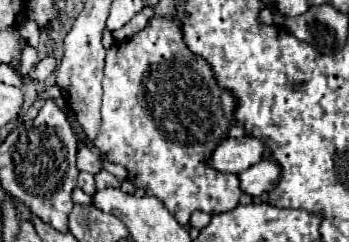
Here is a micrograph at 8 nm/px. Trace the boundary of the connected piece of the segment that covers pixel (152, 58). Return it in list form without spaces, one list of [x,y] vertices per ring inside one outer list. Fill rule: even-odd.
[[[151,18],[151,20],[147,22],[147,26],[145,26],[141,32],[137,32],[137,34],[135,34],[133,38],[129,38],[129,40],[117,42],[115,52],[107,52],[107,58],[105,58],[105,76],[103,76],[103,106],[101,106],[103,122],[101,122],[101,132],[99,132],[99,136],[97,136],[97,140],[95,140],[93,144],[99,148],[99,152],[101,152],[101,156],[103,156],[105,160],[115,162],[115,164],[123,164],[123,166],[129,170],[127,180],[129,180],[133,186],[143,188],[147,196],[159,198],[159,200],[163,202],[163,206],[177,218],[177,222],[179,222],[181,226],[187,226],[187,224],[189,224],[191,212],[203,210],[203,212],[209,212],[209,214],[219,214],[219,212],[233,210],[233,208],[239,204],[239,196],[243,194],[243,192],[239,190],[239,180],[237,180],[237,176],[211,170],[211,168],[207,168],[207,166],[203,164],[205,156],[209,156],[209,154],[215,150],[215,146],[223,140],[227,128],[235,122],[233,110],[235,110],[235,98],[233,98],[233,94],[231,94],[229,90],[219,88],[217,82],[215,82],[215,78],[213,78],[213,74],[211,74],[211,68],[207,66],[207,62],[205,62],[203,58],[199,58],[199,56],[195,56],[195,54],[189,52],[189,48],[187,48],[187,46],[183,44],[183,40],[181,40],[181,30],[179,30],[179,26],[177,26],[175,22],[165,20],[165,18]]]

